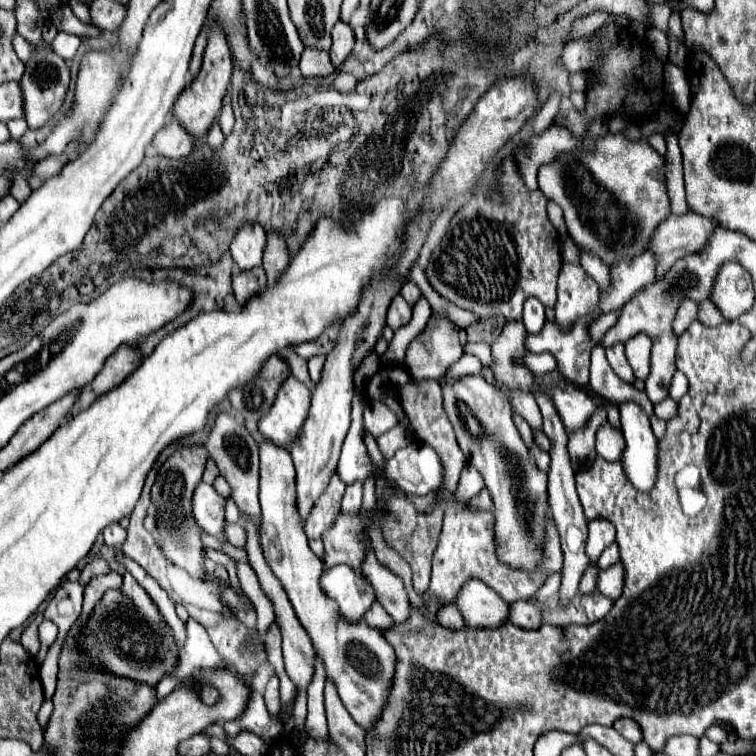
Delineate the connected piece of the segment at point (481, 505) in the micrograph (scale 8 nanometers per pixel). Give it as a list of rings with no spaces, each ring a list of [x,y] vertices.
[[[482,489],[476,497],[472,497],[470,501],[468,501],[472,507],[476,507],[476,509],[486,509],[486,511],[492,511],[494,509],[494,503],[492,503],[492,499],[490,499],[490,493],[486,491],[486,489]]]

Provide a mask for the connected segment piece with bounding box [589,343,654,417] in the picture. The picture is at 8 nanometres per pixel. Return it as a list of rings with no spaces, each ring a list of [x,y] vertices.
[[[596,343],[591,352],[589,386],[605,399],[615,403],[632,400],[642,407],[642,411],[646,411],[648,417],[654,415],[654,411],[652,411],[654,405],[650,403],[650,399],[646,399],[644,391],[638,391],[634,385],[624,383],[612,371],[612,367],[606,359],[604,347],[600,343]]]

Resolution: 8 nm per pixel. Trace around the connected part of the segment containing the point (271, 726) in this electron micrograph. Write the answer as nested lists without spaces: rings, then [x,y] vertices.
[[[252,689],[252,695],[250,695],[246,711],[238,719],[226,722],[225,732],[227,735],[235,737],[238,734],[238,727],[262,737],[266,743],[272,743],[274,739],[278,739],[282,735],[282,729],[284,729],[280,719],[272,717],[268,713],[264,697],[254,689]]]

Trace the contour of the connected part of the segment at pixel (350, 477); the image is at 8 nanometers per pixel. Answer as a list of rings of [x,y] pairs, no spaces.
[[[356,393],[352,399],[352,425],[350,431],[344,439],[342,445],[342,453],[338,459],[338,467],[336,473],[338,477],[350,485],[354,481],[364,481],[368,475],[376,475],[374,465],[366,453],[366,445],[360,437],[362,431],[362,411],[364,411],[364,397],[362,393]]]

